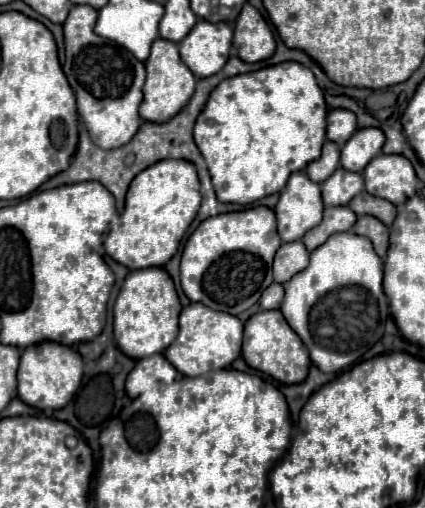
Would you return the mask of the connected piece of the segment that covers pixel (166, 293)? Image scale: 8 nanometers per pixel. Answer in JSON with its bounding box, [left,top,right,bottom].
[114,268,182,360]

